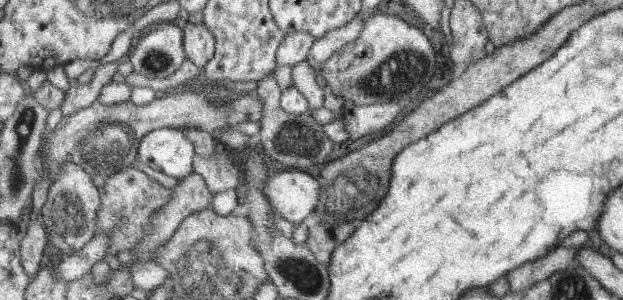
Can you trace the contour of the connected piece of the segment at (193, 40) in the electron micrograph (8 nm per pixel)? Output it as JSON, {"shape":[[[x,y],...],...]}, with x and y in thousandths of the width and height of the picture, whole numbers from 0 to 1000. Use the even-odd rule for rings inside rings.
{"shape":[[[302,77],[295,93],[300,193],[323,233],[345,190],[348,140],[335,100],[329,77]]]}

